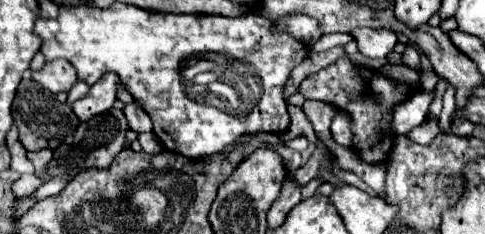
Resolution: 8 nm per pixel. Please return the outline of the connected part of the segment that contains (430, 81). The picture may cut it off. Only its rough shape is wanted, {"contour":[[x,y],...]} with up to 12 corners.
{"contour":[[432,68],[420,72],[420,86],[434,88],[440,82]]}

